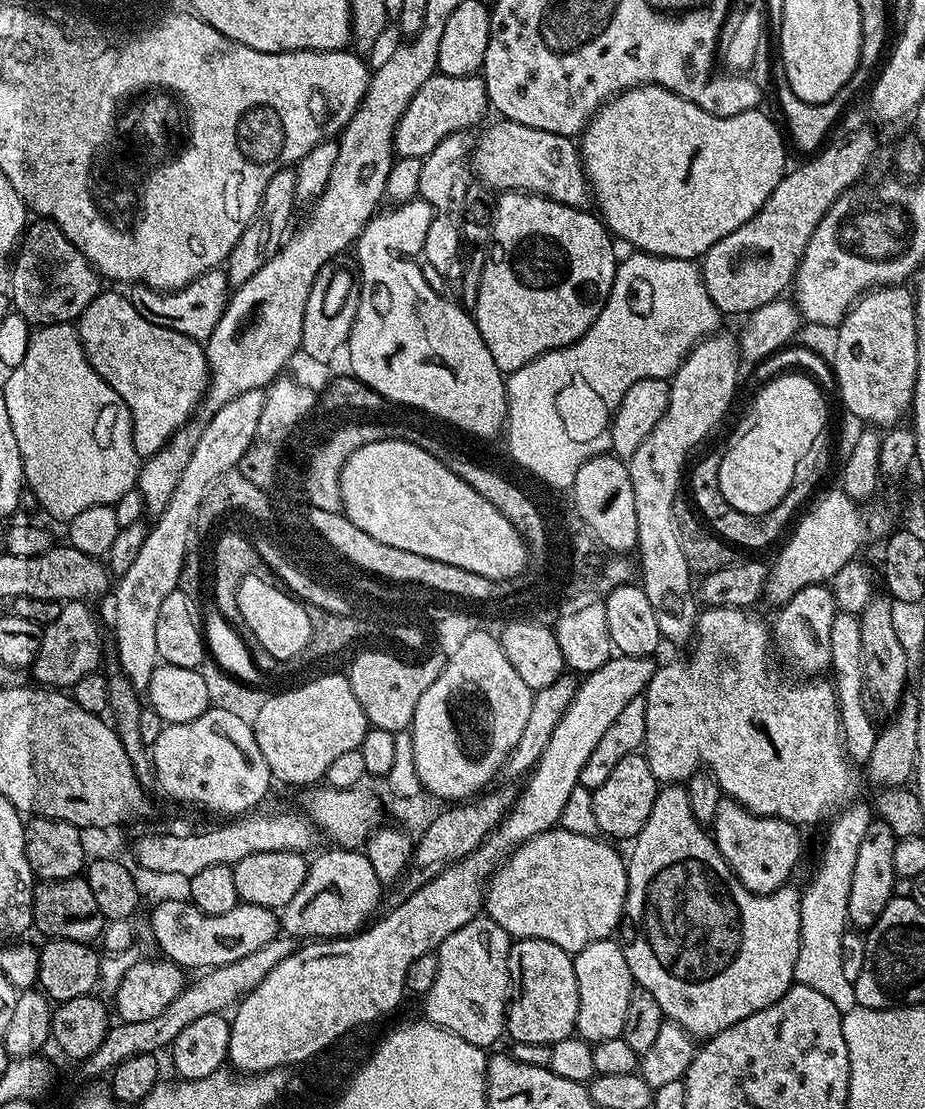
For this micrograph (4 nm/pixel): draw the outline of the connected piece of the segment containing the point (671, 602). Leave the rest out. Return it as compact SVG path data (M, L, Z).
M724 331L705 336L678 366L670 378L670 402L666 414L662 414L662 422L650 430L650 438L646 438L627 461L634 486L634 510L638 514L638 572L644 575L642 587L646 598L650 598L650 606L654 606L654 618L658 618L658 630L665 641L691 641L696 630L698 607L692 597L694 573L678 542L674 502L681 495L680 471L692 448L698 447L715 430L716 423L727 414L736 396L742 365L740 341L733 333L731 336Z

